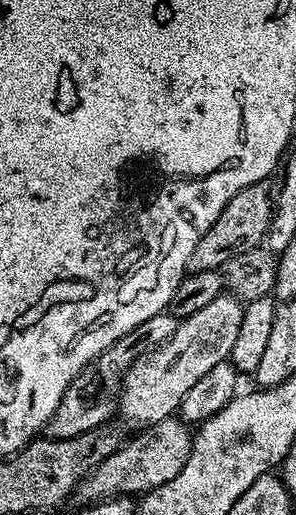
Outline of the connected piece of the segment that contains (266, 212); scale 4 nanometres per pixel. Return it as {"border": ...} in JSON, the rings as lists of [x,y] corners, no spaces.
{"border":[[[265,182],[248,185],[248,189],[240,189],[240,193],[236,193],[236,197],[232,197],[232,201],[224,205],[224,213],[216,217],[212,229],[208,229],[208,233],[204,233],[204,237],[200,237],[200,242],[196,244],[190,258],[190,271],[217,271],[225,267],[228,261],[232,261],[232,257],[263,246],[275,208],[272,191],[270,193],[266,186]]]}

